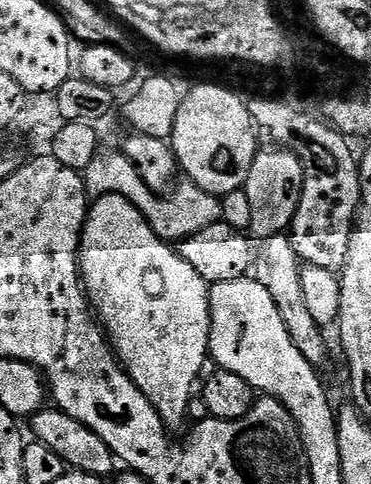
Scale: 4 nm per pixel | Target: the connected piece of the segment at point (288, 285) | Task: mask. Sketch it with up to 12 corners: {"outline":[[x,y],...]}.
{"outline":[[286,233],[258,243],[253,277],[273,296],[297,352],[327,358]]}

